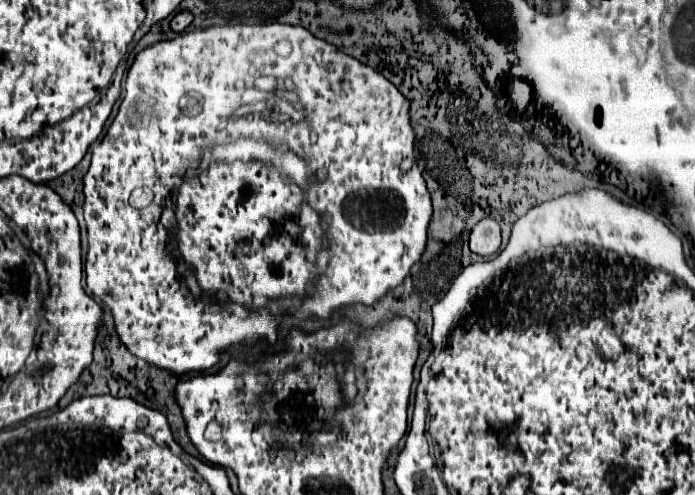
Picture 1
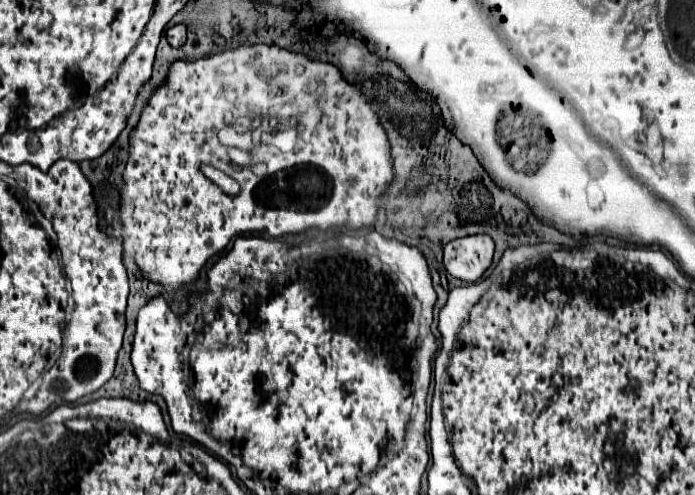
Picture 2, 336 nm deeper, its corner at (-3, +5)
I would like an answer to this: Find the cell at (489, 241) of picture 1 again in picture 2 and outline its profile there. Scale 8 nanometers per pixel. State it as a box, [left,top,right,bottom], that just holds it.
[444,234,494,282]

